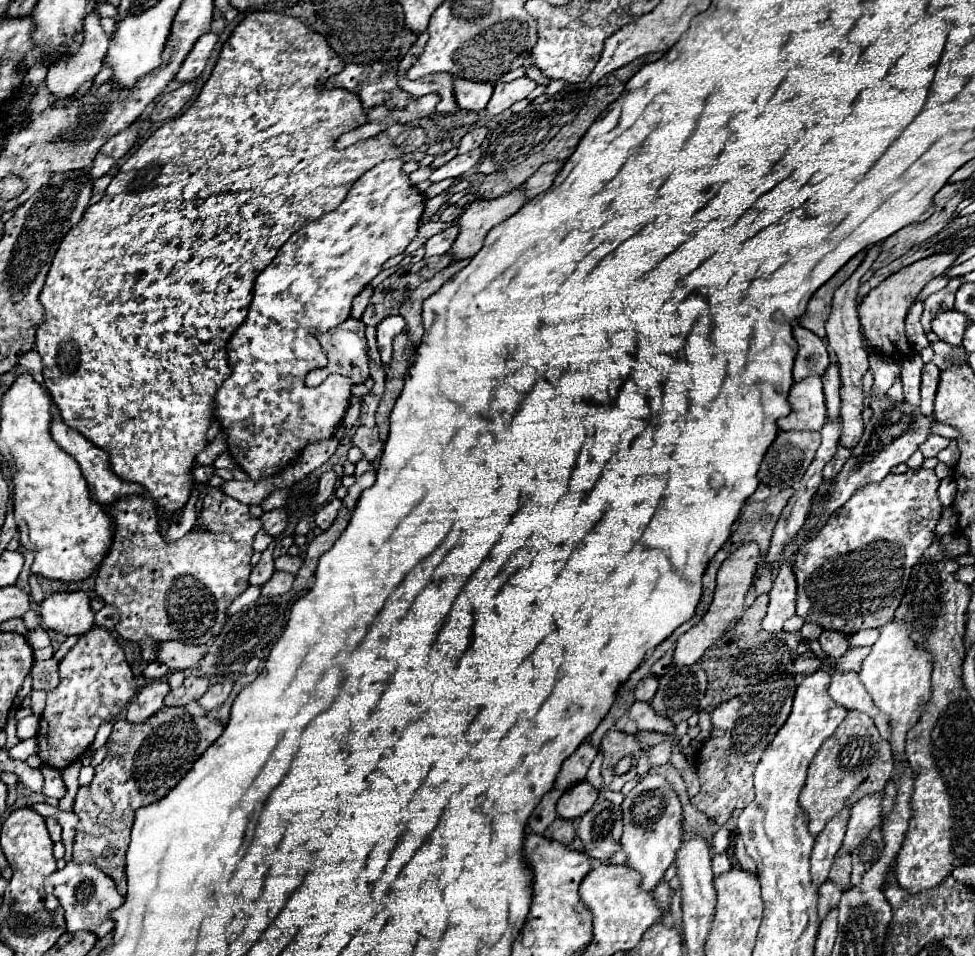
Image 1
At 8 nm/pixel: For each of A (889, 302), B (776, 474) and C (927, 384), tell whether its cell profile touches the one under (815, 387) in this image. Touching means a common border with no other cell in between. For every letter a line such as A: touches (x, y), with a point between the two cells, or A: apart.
A: apart
B: touches (799, 430)
C: apart

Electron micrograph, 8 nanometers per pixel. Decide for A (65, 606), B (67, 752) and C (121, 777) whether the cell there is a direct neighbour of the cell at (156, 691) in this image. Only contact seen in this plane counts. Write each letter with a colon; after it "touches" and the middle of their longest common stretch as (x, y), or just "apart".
A: apart
B: touches (130, 701)
C: touches (145, 719)

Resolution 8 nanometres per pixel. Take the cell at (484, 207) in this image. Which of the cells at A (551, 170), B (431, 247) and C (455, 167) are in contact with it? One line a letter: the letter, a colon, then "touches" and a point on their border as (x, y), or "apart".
A: touches (524, 193)
B: touches (456, 236)
C: apart

